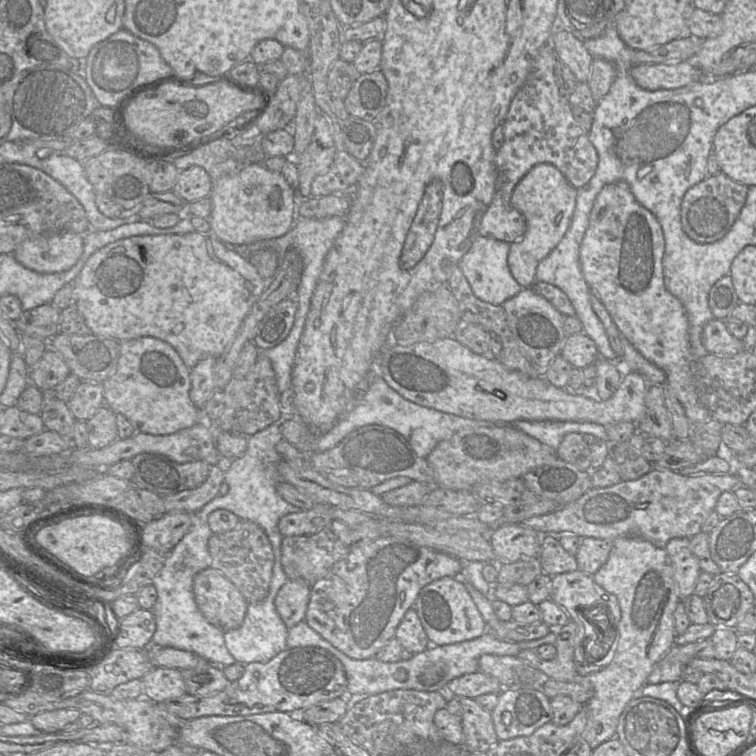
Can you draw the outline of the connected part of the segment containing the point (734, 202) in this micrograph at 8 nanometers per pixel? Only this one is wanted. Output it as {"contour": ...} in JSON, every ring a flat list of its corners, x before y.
{"contour":[[719,172,707,176,687,190,681,203,681,225,693,241,700,244,714,243,723,238,736,221,745,204,748,186,736,182]]}

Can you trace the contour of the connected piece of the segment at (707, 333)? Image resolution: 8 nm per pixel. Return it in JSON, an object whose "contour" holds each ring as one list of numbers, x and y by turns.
{"contour":[[713,318,703,328,702,343,708,353,721,357,738,354,745,348,745,340,733,336,726,321]]}

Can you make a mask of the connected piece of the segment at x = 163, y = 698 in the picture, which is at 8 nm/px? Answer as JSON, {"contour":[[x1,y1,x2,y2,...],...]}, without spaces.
{"contour":[[152,668,141,680,144,686,144,697,156,703,164,703,186,693,179,669]]}

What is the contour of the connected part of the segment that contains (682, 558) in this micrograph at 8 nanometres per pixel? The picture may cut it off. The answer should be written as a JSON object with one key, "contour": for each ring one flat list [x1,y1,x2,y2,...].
{"contour":[[690,538,670,539,664,547,673,566,674,580,680,600,694,594,697,579,701,573,698,560,690,550]]}

